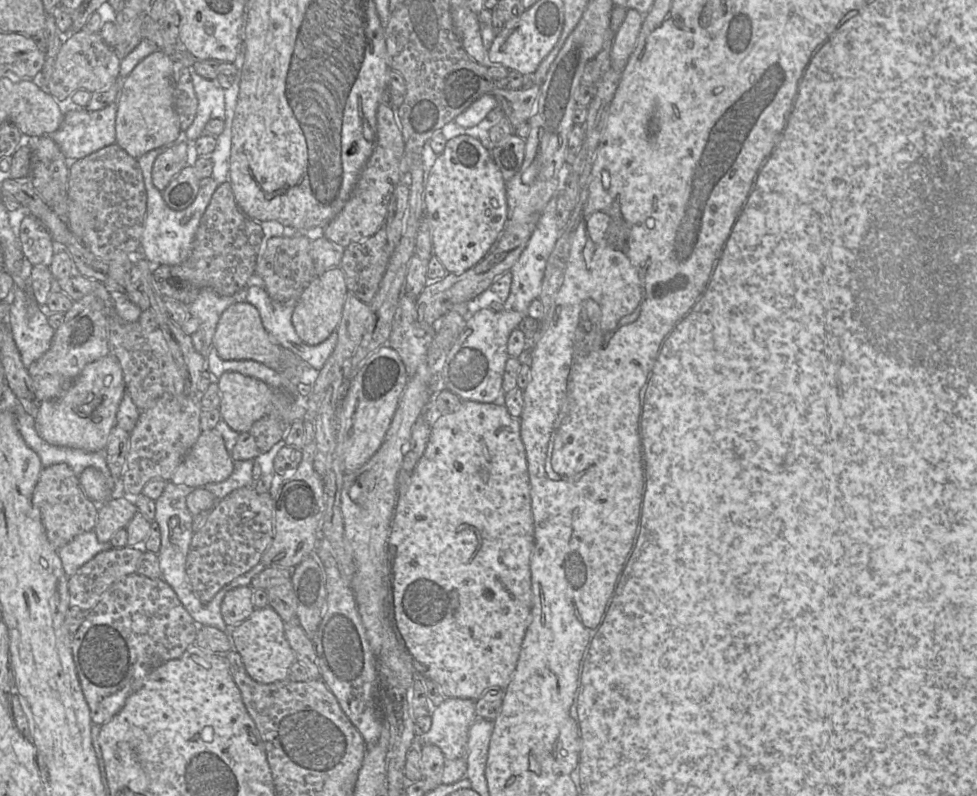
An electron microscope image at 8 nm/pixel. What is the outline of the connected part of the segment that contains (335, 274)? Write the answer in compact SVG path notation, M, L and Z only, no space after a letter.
M340 266L316 276L304 289L292 314L293 327L304 343L310 346L318 345L337 329L347 292L344 272Z

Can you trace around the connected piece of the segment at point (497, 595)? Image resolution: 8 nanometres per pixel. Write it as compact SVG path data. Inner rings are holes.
M463 401L460 408L440 415L433 426L425 452L409 479L409 485L399 489L391 531L386 551L386 587L384 600L386 617L413 667L413 678L432 680L446 698L471 699L475 701L491 687L507 688L519 660L533 610L531 582L531 556L533 552L533 524L531 512L530 478L524 445L521 437L520 419L512 417L499 403Z

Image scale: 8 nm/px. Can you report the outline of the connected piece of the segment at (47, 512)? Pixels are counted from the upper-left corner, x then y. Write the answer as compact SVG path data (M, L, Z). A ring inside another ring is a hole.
M65 463L54 464L41 470L32 494L32 505L38 511L47 538L55 549L63 547L79 534L95 528L99 505L86 496L78 477Z

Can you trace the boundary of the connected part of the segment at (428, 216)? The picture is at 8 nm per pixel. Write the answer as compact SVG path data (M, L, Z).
M469 135L447 141L431 167L424 187L424 215L431 234L432 250L448 273L461 274L475 266L492 249L508 222L506 180L491 152Z

